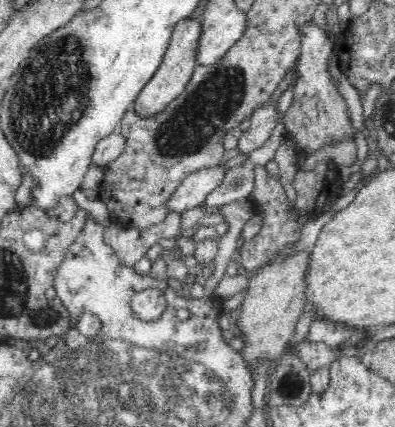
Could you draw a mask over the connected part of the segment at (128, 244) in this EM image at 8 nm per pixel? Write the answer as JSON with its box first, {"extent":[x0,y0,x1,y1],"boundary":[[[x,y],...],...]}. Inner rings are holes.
{"extent":[103,211,183,268],"boundary":[[[171,211],[162,223],[147,227],[124,226],[111,223],[105,227],[103,238],[105,244],[110,246],[128,268],[145,257],[146,253],[156,243],[160,236],[168,234],[168,240],[178,240],[178,234],[183,231],[182,213]]]}

